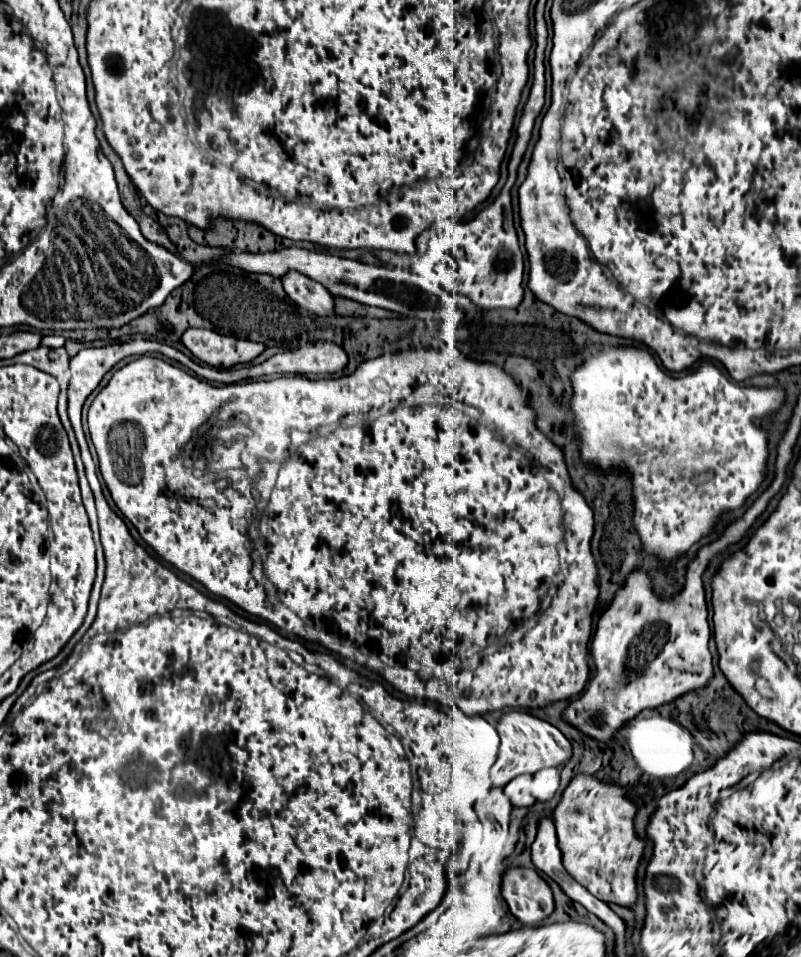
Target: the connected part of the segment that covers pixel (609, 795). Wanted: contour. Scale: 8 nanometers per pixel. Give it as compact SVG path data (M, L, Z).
M578 774L578 776L574 776L574 778L570 780L568 788L566 788L564 794L562 794L560 804L554 808L554 824L556 824L556 832L558 832L558 846L560 846L560 850L562 850L562 864L564 864L564 868L568 870L568 874L572 874L572 878L574 878L576 882L580 882L584 888L588 888L596 898L600 898L600 900L606 902L606 904L614 902L614 904L620 904L620 906L632 906L632 904L636 902L636 868L638 868L638 862L640 862L640 858L642 858L644 842L636 840L634 824L632 824L632 812L636 812L636 808L632 808L632 802L624 796L624 792L620 792L618 786L614 786L614 784L604 784L604 782L600 782L600 780L596 780L594 776L588 776L588 774Z

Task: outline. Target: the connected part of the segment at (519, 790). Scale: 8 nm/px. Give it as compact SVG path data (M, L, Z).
M516 776L504 786L504 794L512 800L512 806L532 806L536 798L530 794L532 776Z

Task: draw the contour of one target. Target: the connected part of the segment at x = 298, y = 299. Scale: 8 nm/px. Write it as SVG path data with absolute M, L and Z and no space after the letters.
M288 270L282 276L282 286L298 306L306 308L312 314L328 316L334 310L332 294L320 282L304 276L302 272Z

